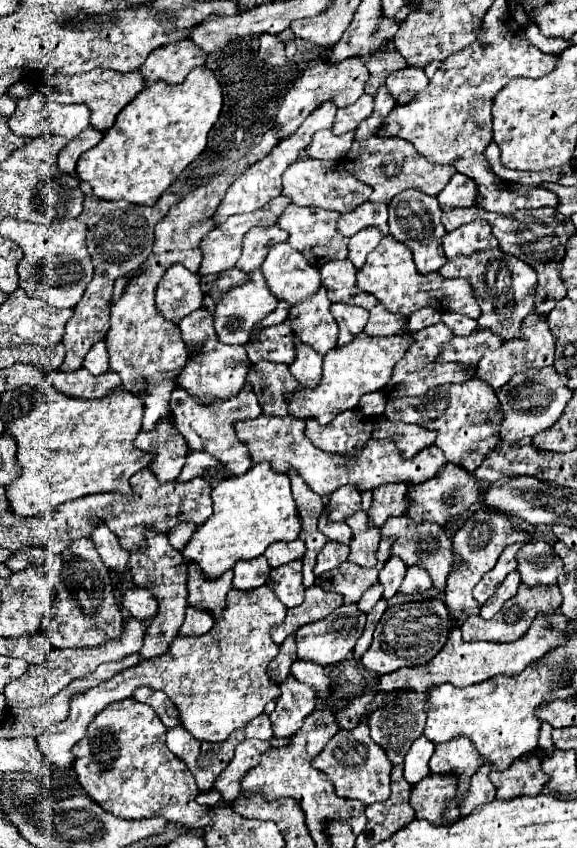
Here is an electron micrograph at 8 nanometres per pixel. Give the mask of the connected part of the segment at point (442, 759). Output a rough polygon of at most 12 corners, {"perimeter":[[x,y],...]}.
{"perimeter":[[470,738],[436,744],[434,774],[458,776],[458,798],[466,798],[470,778],[486,760]]}

